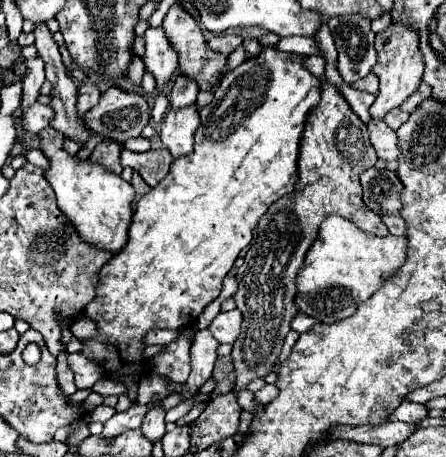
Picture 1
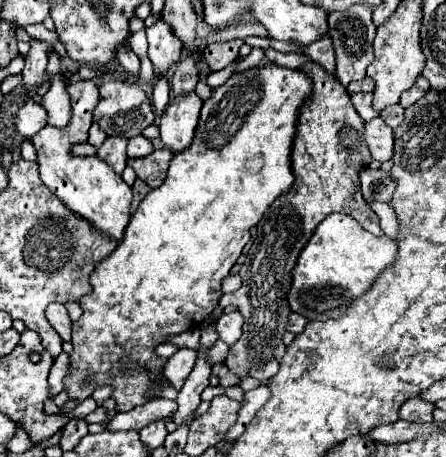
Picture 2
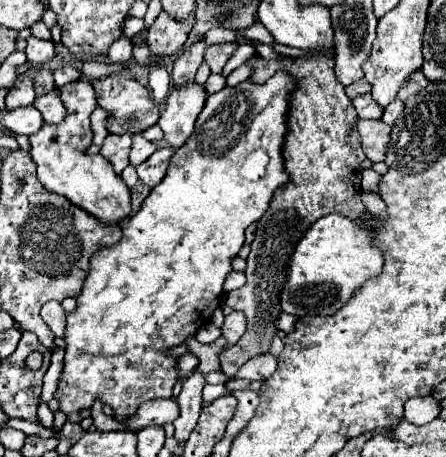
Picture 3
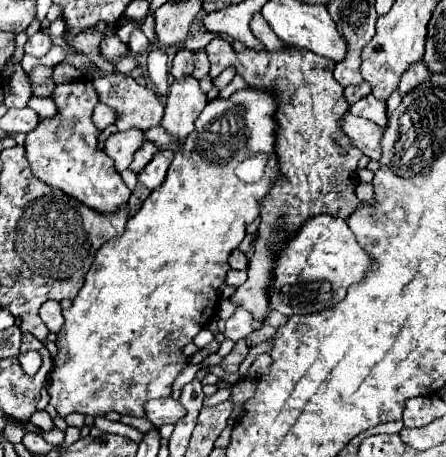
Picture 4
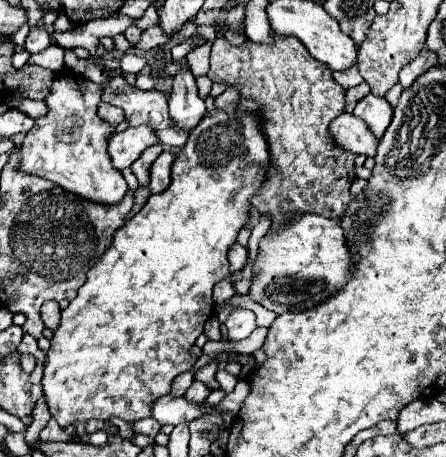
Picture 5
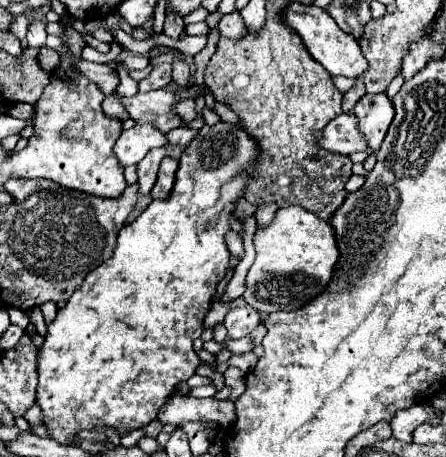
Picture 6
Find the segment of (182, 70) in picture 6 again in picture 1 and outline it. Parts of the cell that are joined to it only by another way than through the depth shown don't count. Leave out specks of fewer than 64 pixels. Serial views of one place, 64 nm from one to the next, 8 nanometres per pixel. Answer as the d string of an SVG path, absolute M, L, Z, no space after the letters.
M196 104L178 108L178 110L172 110L172 108L166 110L160 122L160 138L164 148L168 148L174 158L188 156L192 152L194 132L198 124L200 124L200 116L198 116Z

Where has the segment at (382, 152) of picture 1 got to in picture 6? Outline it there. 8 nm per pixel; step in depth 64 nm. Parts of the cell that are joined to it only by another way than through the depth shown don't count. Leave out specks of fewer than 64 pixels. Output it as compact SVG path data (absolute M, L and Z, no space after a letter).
M338 114L334 120L330 120L322 130L322 136L318 138L318 146L336 154L368 150L364 148L364 142L356 132L356 116L350 114Z

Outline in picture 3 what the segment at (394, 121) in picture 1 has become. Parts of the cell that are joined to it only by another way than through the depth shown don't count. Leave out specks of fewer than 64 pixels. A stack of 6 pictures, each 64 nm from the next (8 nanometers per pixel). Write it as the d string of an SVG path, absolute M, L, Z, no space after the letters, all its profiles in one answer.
M394 98L394 100L384 108L384 116L382 116L382 120L384 120L388 126L392 126L394 120L402 116L402 110L404 110L402 100L400 100L400 98Z

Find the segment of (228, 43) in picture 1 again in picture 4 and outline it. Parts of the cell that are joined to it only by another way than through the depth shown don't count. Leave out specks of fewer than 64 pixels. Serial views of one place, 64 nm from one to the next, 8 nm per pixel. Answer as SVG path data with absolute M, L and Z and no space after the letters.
M215 36L214 39L206 46L208 50L208 58L210 58L210 76L216 78L220 76L226 68L234 68L236 74L240 74L248 86L252 88L268 88L278 102L278 110L276 110L276 156L278 156L278 168L280 168L280 176L276 178L272 190L260 200L260 236L256 242L256 252L254 258L250 260L250 268L248 268L248 280L236 288L234 296L230 298L230 302L244 306L252 312L254 316L254 328L262 326L262 318L268 310L268 296L264 296L266 288L268 288L268 280L272 280L272 264L276 258L276 252L280 250L280 244L284 240L288 240L288 236L296 234L300 224L304 220L308 220L308 216L316 216L316 214L328 214L328 216L340 216L340 218L348 218L356 206L360 204L360 200L354 194L354 188L358 184L358 172L356 172L356 164L362 158L362 152L356 150L352 146L352 142L346 140L346 136L340 130L340 118L348 112L348 102L344 98L344 88L334 80L332 70L334 64L332 60L324 60L318 56L312 56L308 50L304 48L296 48L296 46L286 46L284 50L250 50L246 48L244 52L236 52L232 44L221 36Z

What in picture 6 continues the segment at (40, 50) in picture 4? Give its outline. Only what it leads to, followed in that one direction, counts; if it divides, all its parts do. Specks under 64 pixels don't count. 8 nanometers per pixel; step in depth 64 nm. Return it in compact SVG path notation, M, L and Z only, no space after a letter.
M32 20L30 26L28 26L28 34L26 34L26 40L28 40L28 46L30 48L42 48L44 42L46 42L46 30L44 30L44 22L42 20Z

